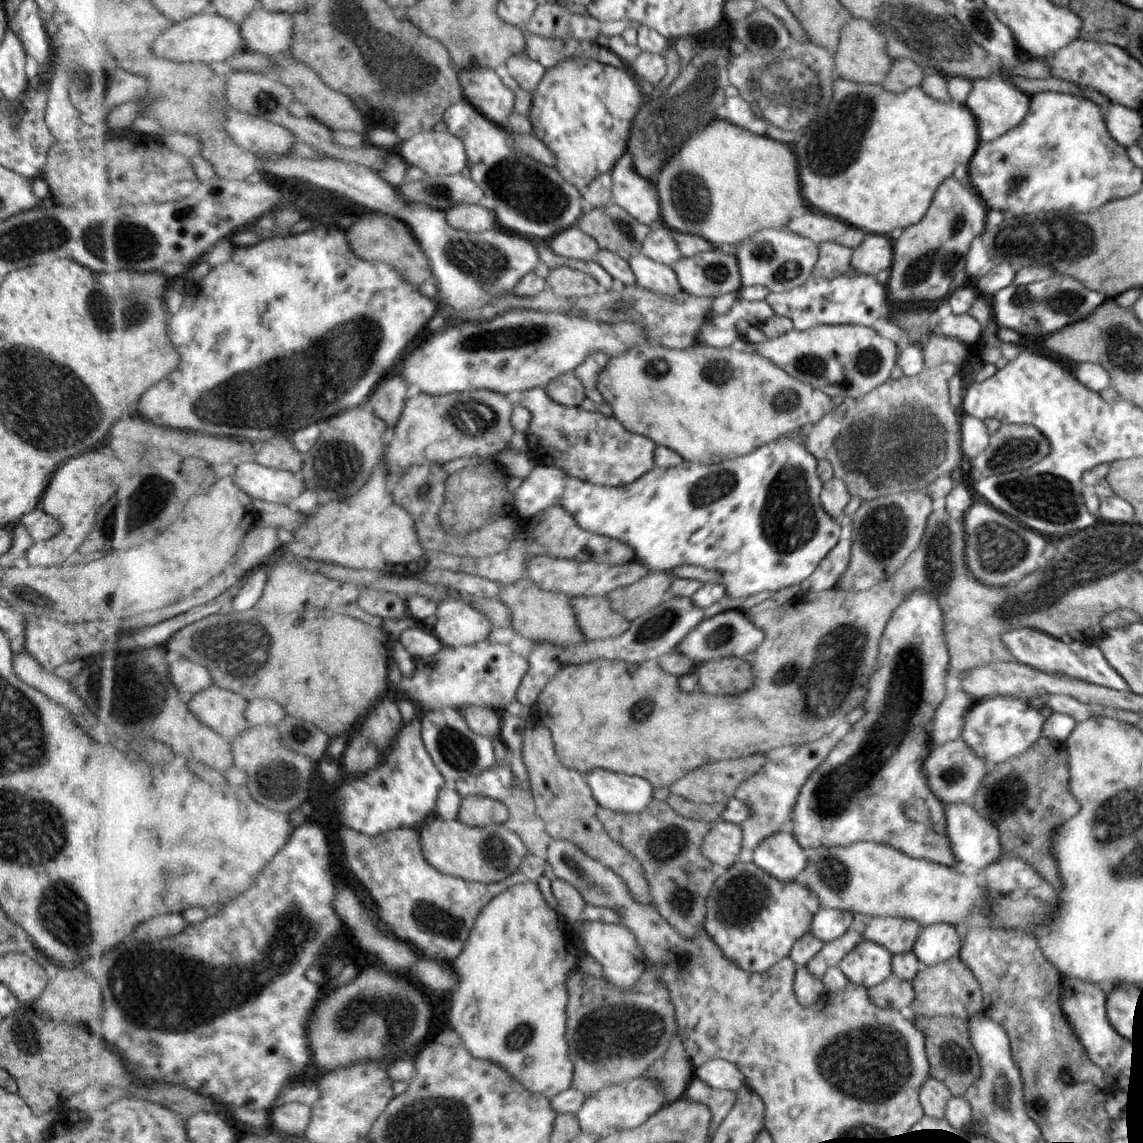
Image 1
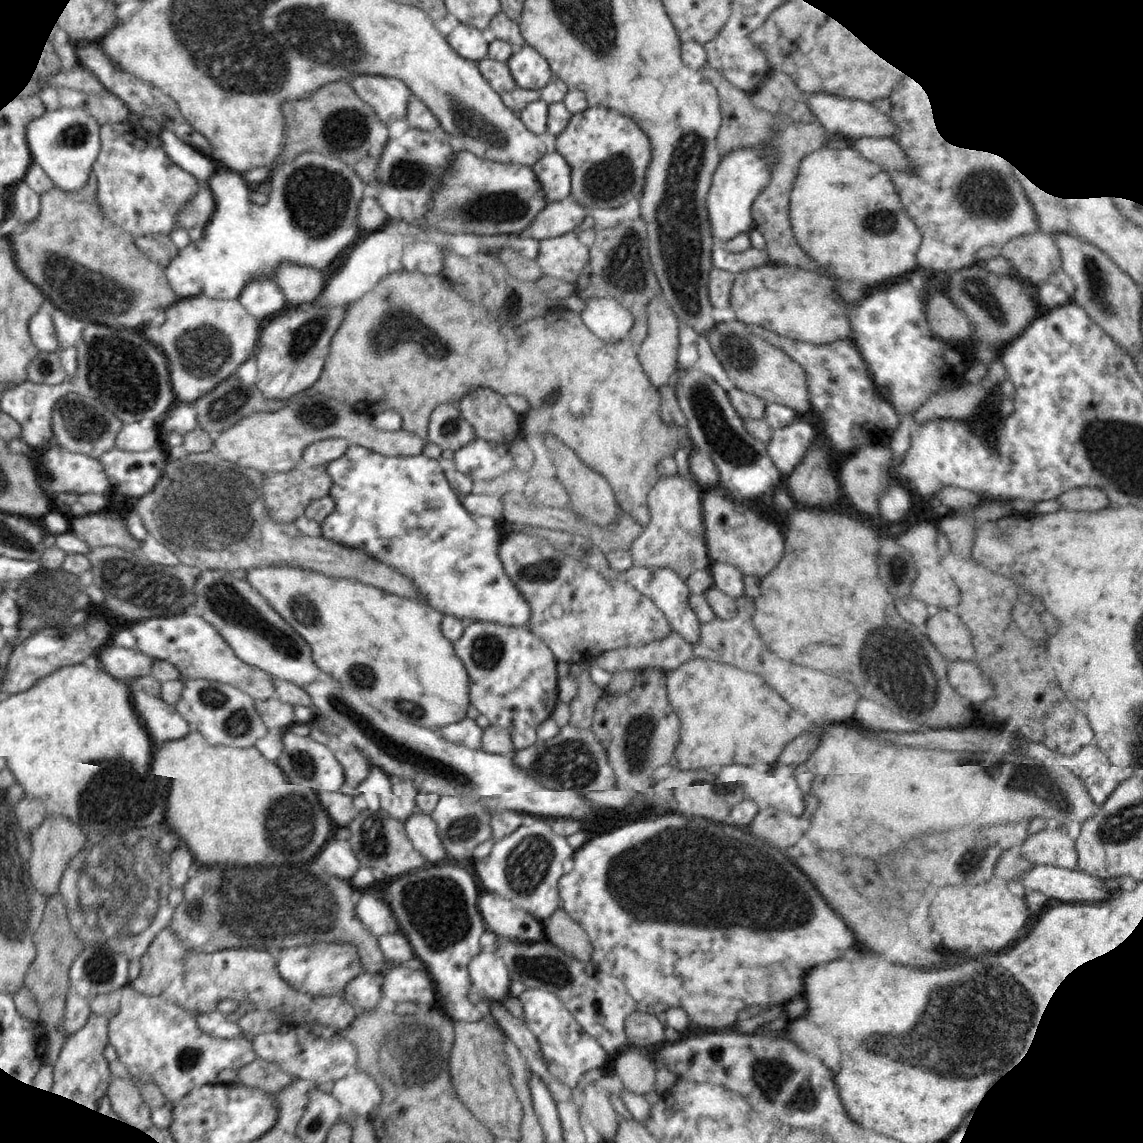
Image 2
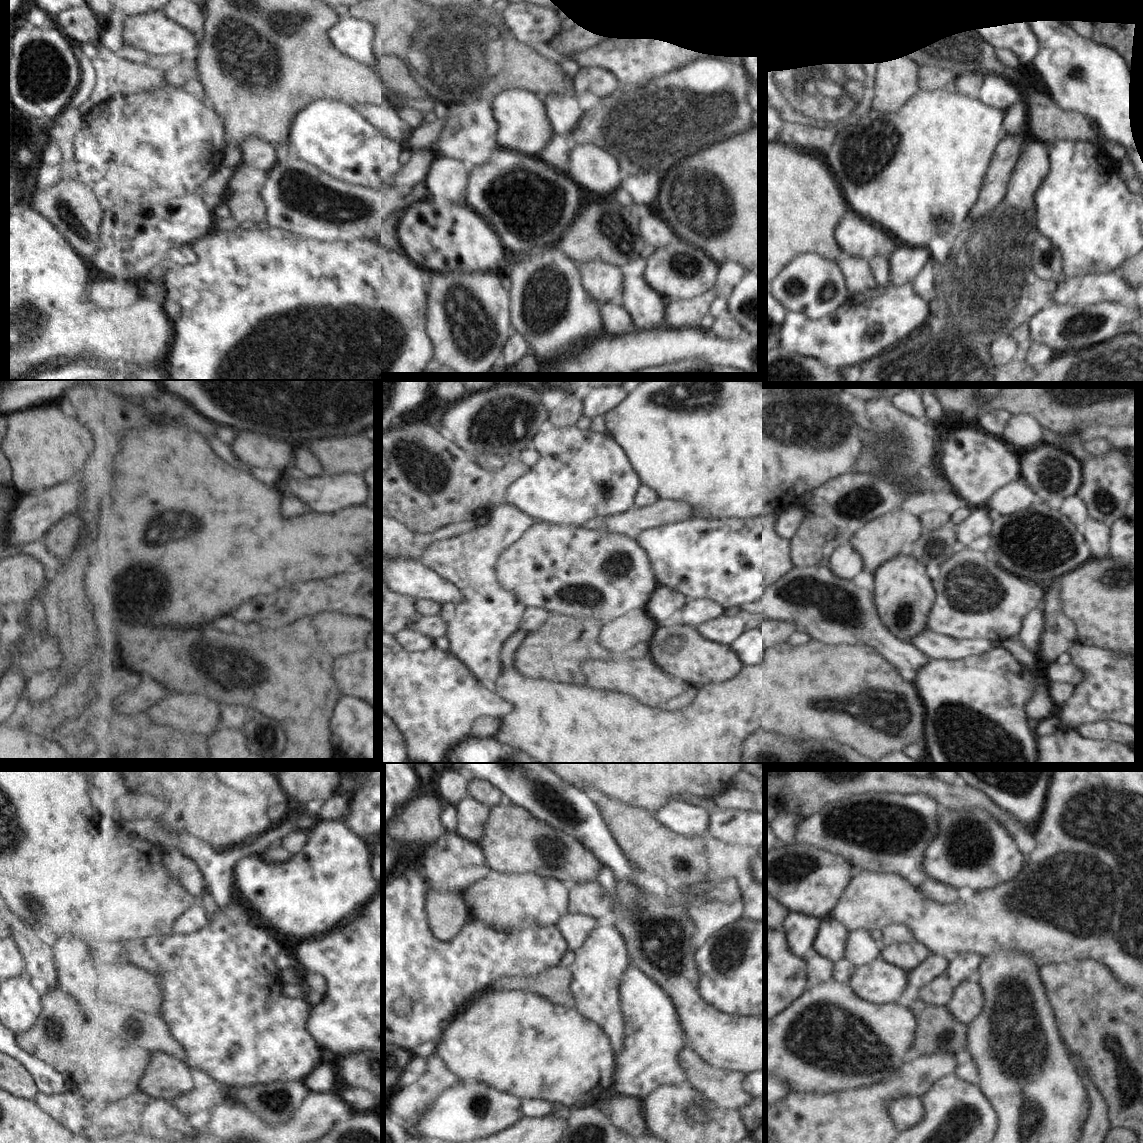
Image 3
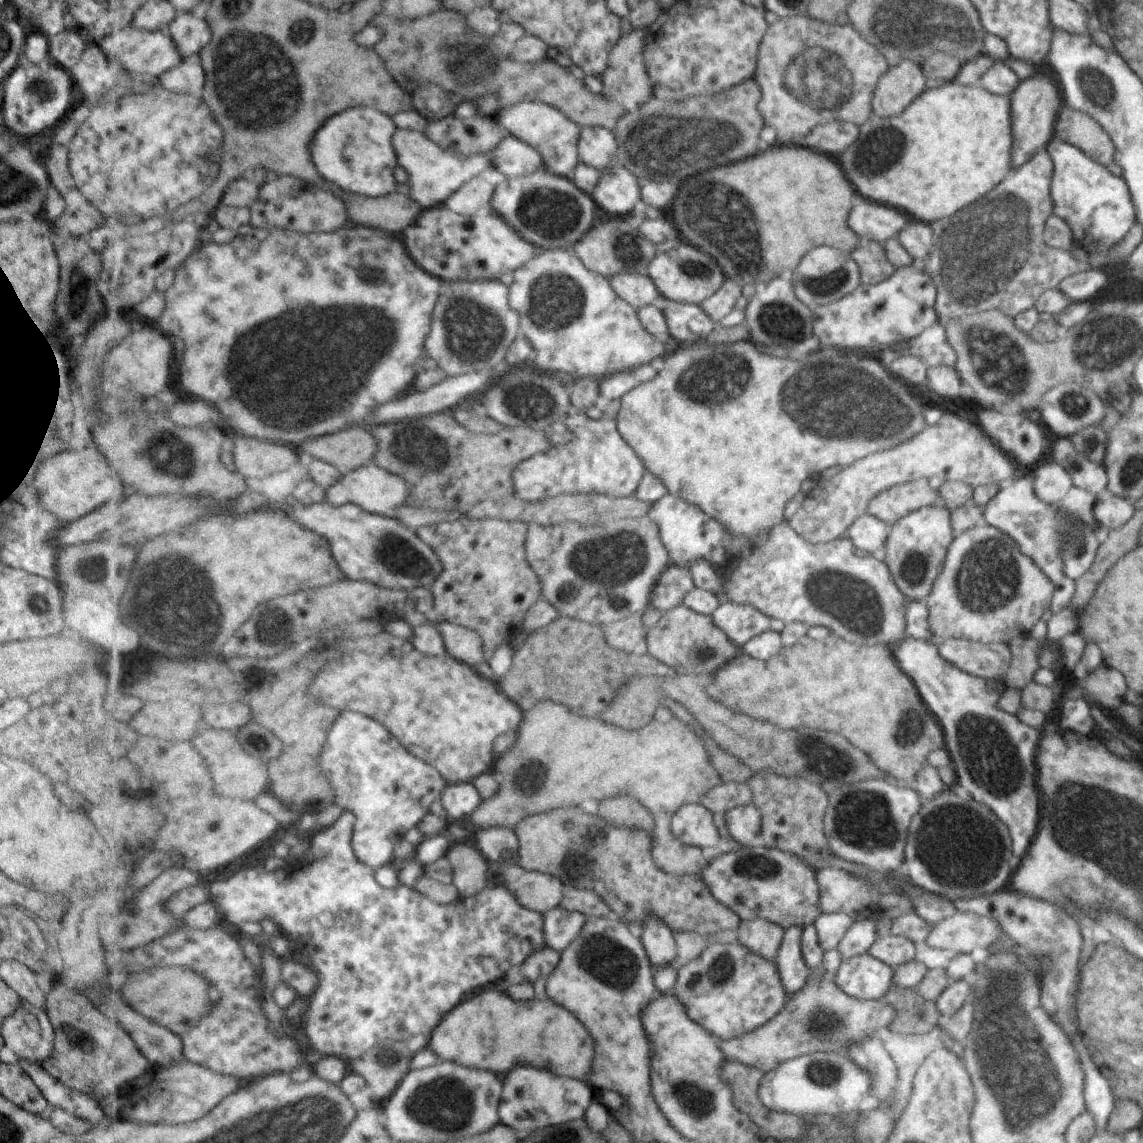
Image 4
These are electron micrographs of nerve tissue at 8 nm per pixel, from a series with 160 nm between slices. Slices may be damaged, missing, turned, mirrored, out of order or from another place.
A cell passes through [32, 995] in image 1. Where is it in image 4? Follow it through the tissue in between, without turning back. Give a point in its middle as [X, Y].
[28, 1032]

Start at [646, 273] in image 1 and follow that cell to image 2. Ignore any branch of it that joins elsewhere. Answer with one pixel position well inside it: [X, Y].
[355, 767]

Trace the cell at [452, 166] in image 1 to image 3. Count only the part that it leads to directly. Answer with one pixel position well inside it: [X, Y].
[449, 181]

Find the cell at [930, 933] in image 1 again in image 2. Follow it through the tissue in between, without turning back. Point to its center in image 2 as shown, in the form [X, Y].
[469, 42]

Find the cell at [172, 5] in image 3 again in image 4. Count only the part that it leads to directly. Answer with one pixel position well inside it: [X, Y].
[192, 33]

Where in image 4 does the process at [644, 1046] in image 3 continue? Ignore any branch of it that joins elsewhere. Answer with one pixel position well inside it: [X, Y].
[689, 1086]

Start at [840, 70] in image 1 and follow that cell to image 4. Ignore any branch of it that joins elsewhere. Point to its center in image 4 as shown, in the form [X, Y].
[895, 90]

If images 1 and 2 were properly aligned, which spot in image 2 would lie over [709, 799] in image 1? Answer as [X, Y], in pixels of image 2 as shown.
[553, 286]

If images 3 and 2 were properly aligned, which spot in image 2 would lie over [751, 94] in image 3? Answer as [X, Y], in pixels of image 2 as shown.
[181, 877]

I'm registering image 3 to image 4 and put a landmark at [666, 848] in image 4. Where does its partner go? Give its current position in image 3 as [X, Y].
[670, 848]

